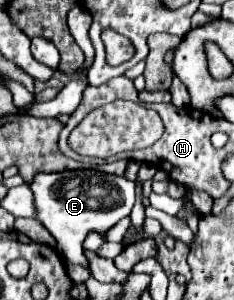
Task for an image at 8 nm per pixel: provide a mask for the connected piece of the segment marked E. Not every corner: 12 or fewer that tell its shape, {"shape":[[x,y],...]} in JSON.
{"shape":[[99,170],[39,172],[39,220],[65,264],[89,232],[135,206],[135,184]]}

